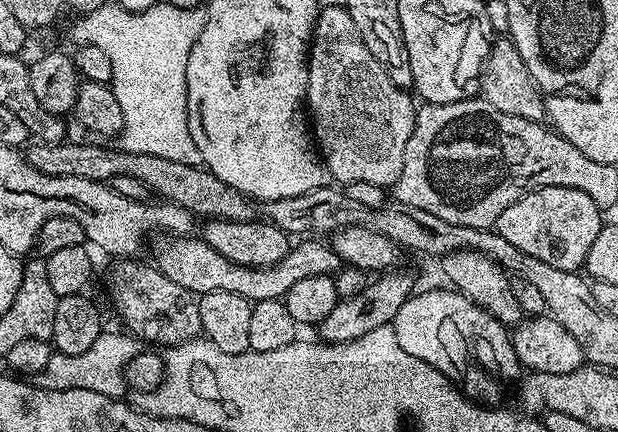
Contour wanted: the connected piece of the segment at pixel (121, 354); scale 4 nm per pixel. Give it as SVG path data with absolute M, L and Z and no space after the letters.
M104 331L85 353L67 355L56 351L52 352L45 369L41 373L32 376L31 381L35 386L50 391L88 389L92 390L93 393L101 393L102 396L123 399L129 389L124 381L124 369L127 363L143 350L143 343L142 340L129 333L120 332L110 333L110 331Z

